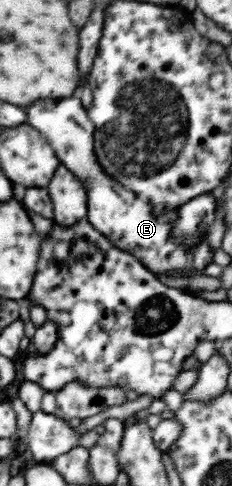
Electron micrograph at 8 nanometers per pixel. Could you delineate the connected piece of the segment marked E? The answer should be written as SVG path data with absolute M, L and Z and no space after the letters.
M72 96L58 103L36 103L28 109L28 123L44 133L60 164L68 167L82 182L88 202L87 218L94 229L106 236L114 246L131 253L156 276L182 277L178 274L183 269L202 271L214 263L212 258L216 249L208 243L209 227L206 233L198 237L198 241L187 245L172 233L179 207L155 207L147 199L126 189L115 177L105 173L95 154L95 125L80 98Z

